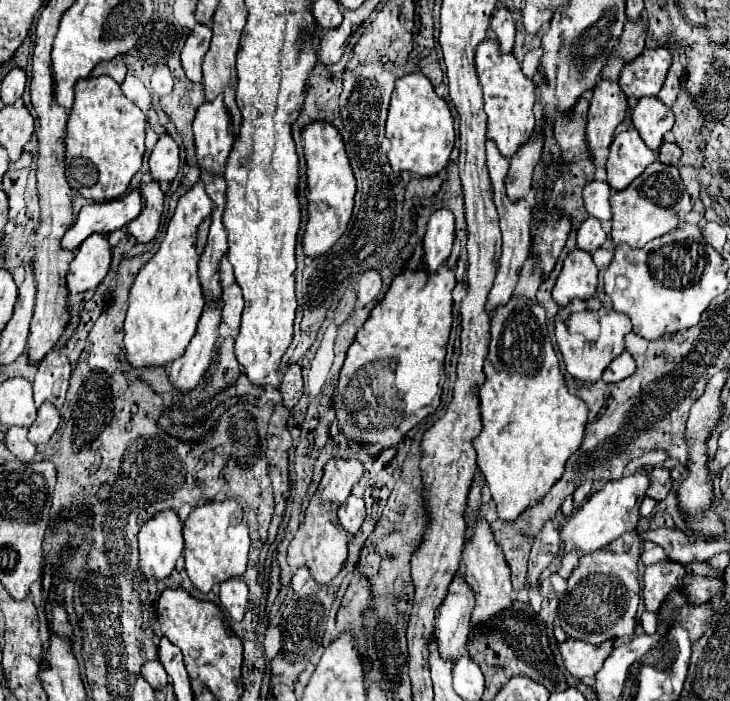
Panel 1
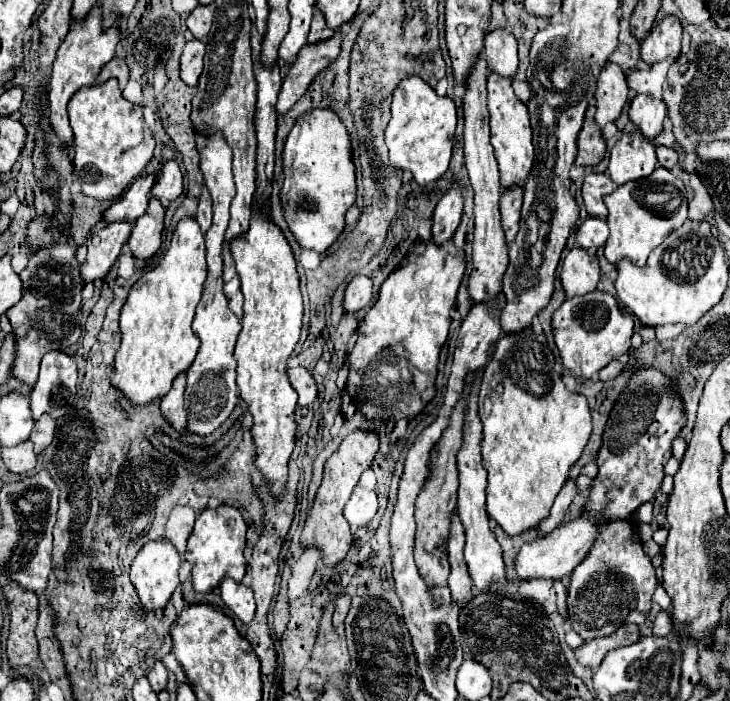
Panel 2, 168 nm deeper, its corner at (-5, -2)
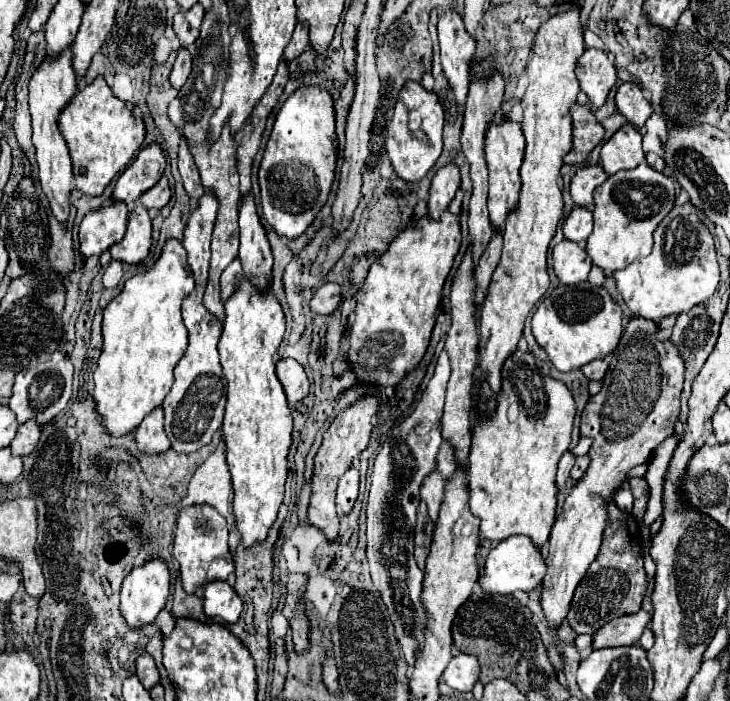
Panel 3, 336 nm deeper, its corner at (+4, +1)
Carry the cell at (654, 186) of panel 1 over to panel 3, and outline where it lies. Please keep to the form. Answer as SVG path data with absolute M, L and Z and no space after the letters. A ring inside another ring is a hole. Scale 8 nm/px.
M640 163L636 169L618 171L594 191L594 231L588 237L586 253L594 265L602 267L606 277L628 267L634 259L652 249L652 233L674 207L674 181L664 173Z

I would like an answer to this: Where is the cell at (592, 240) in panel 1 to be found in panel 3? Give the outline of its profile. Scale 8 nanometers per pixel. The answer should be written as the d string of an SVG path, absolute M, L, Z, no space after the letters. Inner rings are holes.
M574 207L574 211L564 221L564 237L574 243L584 243L594 229L594 217L590 209Z

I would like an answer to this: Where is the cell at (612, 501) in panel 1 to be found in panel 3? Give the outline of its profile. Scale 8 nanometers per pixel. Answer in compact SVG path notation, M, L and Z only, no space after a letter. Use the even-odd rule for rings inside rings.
M514 535L504 541L500 541L486 557L484 573L480 575L480 585L484 591L510 595L514 591L532 591L538 585L542 585L542 579L546 575L546 559L542 555L542 549L532 543L526 535Z

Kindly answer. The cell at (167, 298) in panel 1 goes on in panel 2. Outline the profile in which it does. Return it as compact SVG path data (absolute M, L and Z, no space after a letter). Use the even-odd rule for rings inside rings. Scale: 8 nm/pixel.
M183 218L171 238L171 246L157 268L143 274L131 288L127 302L121 308L119 328L121 328L121 346L115 354L115 376L111 386L117 388L133 406L149 406L155 400L161 400L167 390L171 390L173 380L187 372L195 354L199 352L199 338L191 330L195 308L201 300L205 284L205 246L203 232L195 218Z

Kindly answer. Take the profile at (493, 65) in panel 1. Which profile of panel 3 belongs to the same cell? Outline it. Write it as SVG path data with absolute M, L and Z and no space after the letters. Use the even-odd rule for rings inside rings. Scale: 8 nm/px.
M502 117L500 123L490 123L488 131L486 131L486 143L484 143L484 151L486 151L486 163L488 163L488 211L490 211L490 219L492 219L492 227L494 229L502 229L502 223L508 215L508 211L512 211L518 203L518 191L520 191L520 165L522 165L522 157L524 157L524 135L518 123L514 123L512 119Z

